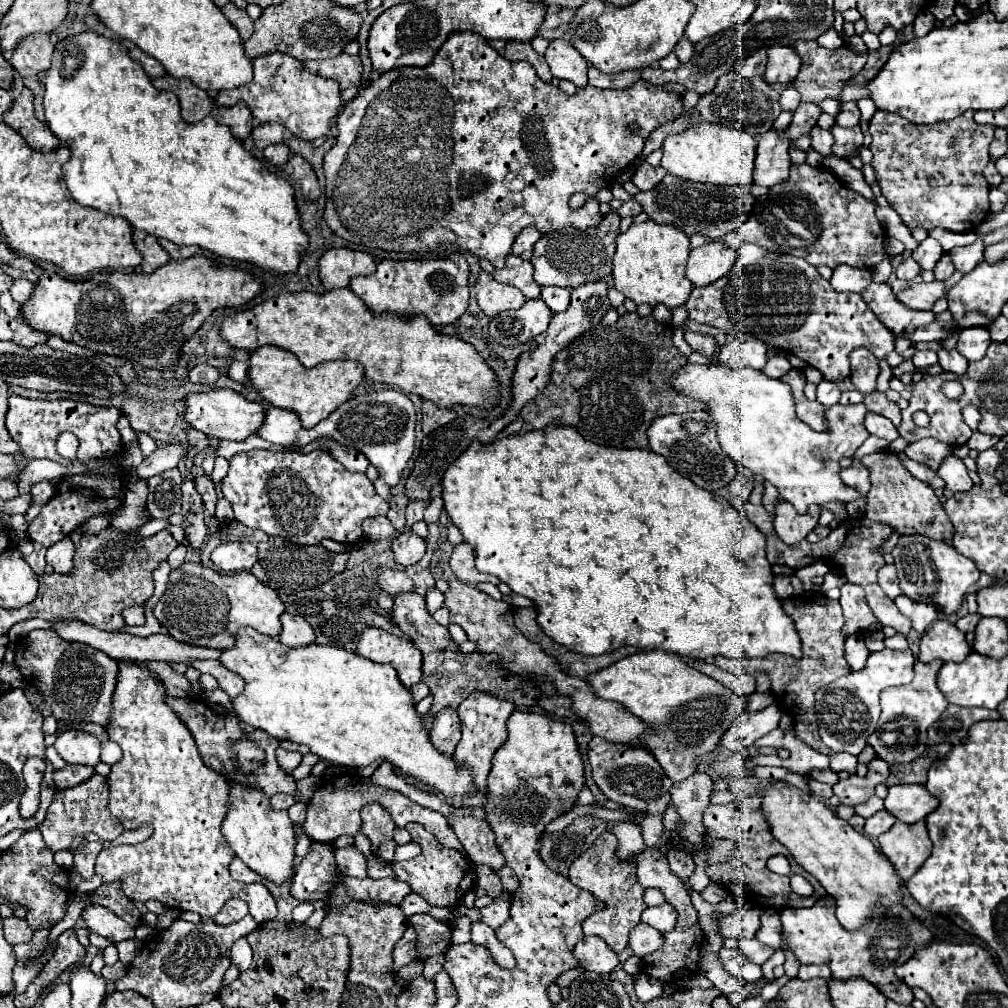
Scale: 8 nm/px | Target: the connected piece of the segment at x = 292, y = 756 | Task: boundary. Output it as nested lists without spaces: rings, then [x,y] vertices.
[[[277,749],[277,761],[279,761],[279,765],[281,765],[285,771],[289,771],[289,773],[291,773],[291,771],[301,763],[301,753]]]

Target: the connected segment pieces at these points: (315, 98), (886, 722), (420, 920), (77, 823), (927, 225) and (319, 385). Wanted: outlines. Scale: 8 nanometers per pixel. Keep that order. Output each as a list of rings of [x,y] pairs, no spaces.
[[[267,53],[253,61],[255,77],[249,85],[241,89],[233,89],[219,93],[221,105],[235,105],[237,101],[245,101],[251,109],[253,117],[261,123],[275,121],[287,127],[295,137],[303,141],[315,141],[317,137],[327,135],[331,127],[331,119],[337,117],[341,107],[341,91],[335,79],[317,77],[305,71],[305,65],[291,55],[285,53]]]
[[[935,659],[931,663],[915,661],[915,677],[909,685],[891,687],[881,693],[881,719],[867,743],[875,749],[875,755],[889,765],[901,765],[917,759],[927,749],[927,729],[939,719],[947,707],[947,699],[937,687],[937,673],[943,661]]]
[[[413,915],[407,919],[405,935],[395,945],[393,969],[397,973],[409,961],[445,953],[449,945],[451,945],[451,927],[447,923],[439,923],[431,915]]]
[[[97,773],[85,783],[57,791],[53,803],[47,809],[45,821],[39,825],[45,845],[51,851],[61,851],[71,847],[73,841],[81,839],[83,833],[95,833],[101,841],[117,839],[123,833],[123,825],[119,823],[117,817],[111,815],[111,811],[107,809],[107,801],[109,801],[109,783],[103,775]]]
[[[877,111],[869,123],[869,133],[873,137],[869,149],[873,151],[873,169],[881,191],[889,205],[901,215],[903,223],[909,229],[921,227],[931,231],[935,227],[967,233],[975,231],[985,217],[989,215],[989,183],[981,175],[985,165],[989,163],[989,145],[993,141],[993,127],[977,125],[973,121],[973,113],[967,111],[951,123],[935,123],[935,125],[917,125],[901,119],[901,115],[893,115],[889,111]]]
[[[265,345],[255,349],[249,357],[249,381],[263,401],[273,407],[295,411],[303,429],[311,429],[353,395],[353,389],[363,381],[363,367],[357,361],[329,361],[305,369],[293,353]]]

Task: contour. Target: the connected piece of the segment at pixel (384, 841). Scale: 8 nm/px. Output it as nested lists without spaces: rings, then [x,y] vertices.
[[[371,803],[363,807],[361,817],[363,817],[363,831],[371,841],[371,853],[385,859],[387,863],[393,863],[397,843],[393,841],[395,823],[391,815],[381,805]]]

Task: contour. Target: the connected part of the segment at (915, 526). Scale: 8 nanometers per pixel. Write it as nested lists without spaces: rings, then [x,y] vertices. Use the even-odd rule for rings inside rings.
[[[881,451],[881,453],[861,457],[861,463],[869,471],[869,479],[871,479],[871,491],[867,495],[867,511],[865,511],[865,517],[869,521],[885,523],[901,535],[921,533],[931,539],[951,543],[953,525],[949,523],[949,517],[945,515],[943,505],[939,503],[937,495],[927,483],[921,483],[919,479],[915,479],[901,465],[897,455],[893,455],[891,451]]]

